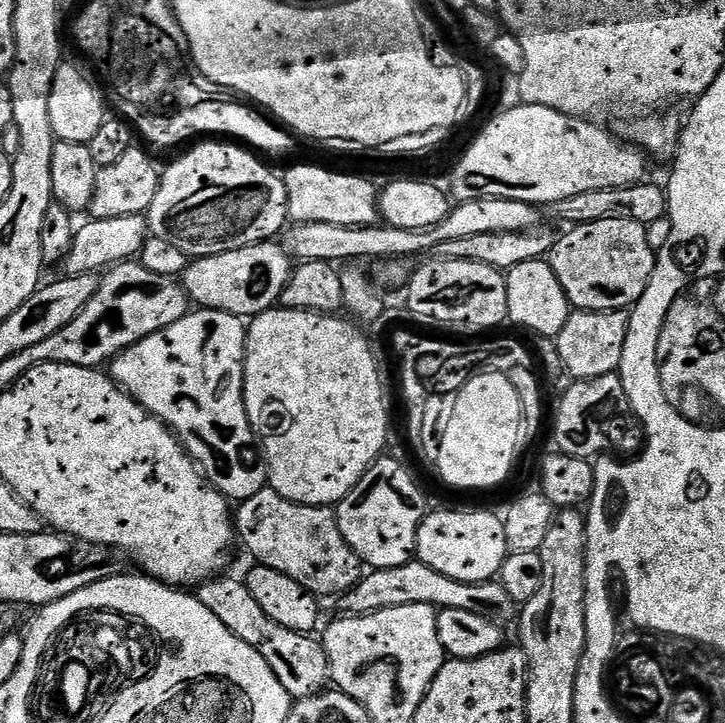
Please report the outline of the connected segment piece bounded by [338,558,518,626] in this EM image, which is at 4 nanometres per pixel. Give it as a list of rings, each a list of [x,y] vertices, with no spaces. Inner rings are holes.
[[[413,558],[409,564],[393,568],[378,568],[361,575],[360,581],[339,597],[340,612],[350,616],[365,616],[378,610],[390,610],[394,606],[418,606],[428,604],[434,609],[466,610],[469,614],[482,614],[482,618],[490,618],[490,622],[501,626],[515,621],[518,606],[510,594],[500,585],[499,579],[467,584],[454,578],[446,578],[446,574],[438,574],[438,570],[430,570],[419,558]]]

